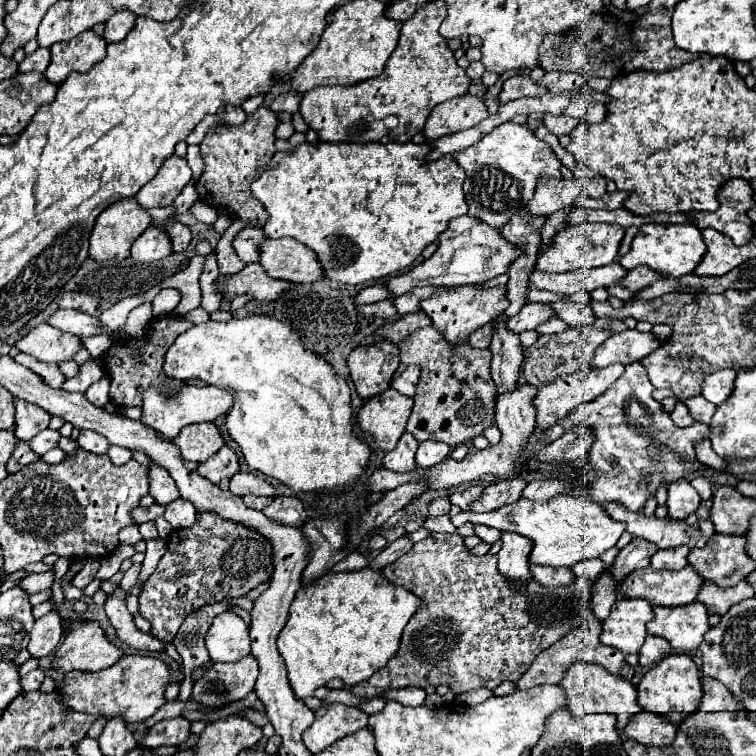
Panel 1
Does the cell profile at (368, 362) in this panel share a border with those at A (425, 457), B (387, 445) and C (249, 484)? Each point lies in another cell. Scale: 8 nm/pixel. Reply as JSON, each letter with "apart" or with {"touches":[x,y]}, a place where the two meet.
{"A":"apart","B":{"touches":[379,394]},"C":"apart"}

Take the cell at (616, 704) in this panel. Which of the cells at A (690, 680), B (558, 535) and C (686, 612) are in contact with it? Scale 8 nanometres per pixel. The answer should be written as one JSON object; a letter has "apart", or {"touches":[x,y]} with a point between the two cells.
{"A":{"touches":[636,699]},"B":"apart","C":"apart"}

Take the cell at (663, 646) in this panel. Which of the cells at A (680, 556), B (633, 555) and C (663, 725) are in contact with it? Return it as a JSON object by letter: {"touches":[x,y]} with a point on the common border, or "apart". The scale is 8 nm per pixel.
{"A":"apart","B":"apart","C":"apart"}

